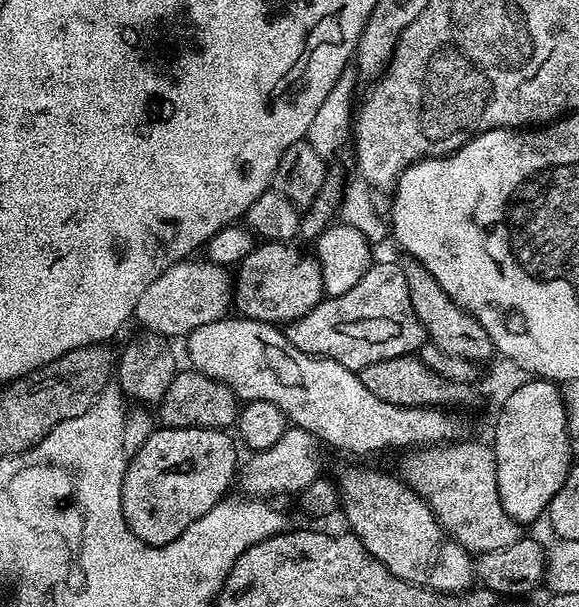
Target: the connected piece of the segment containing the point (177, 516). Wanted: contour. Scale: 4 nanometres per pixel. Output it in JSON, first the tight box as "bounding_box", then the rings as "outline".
{"bounding_box":[122,426,240,547],"outline":[[[159,426],[140,445],[140,449],[126,464],[122,482],[122,512],[131,533],[140,537],[140,541],[163,547],[165,543],[176,541],[192,521],[204,517],[227,494],[226,491],[236,479],[240,467],[238,451],[234,448],[235,440],[229,439],[225,430],[212,428],[170,428]]]}

